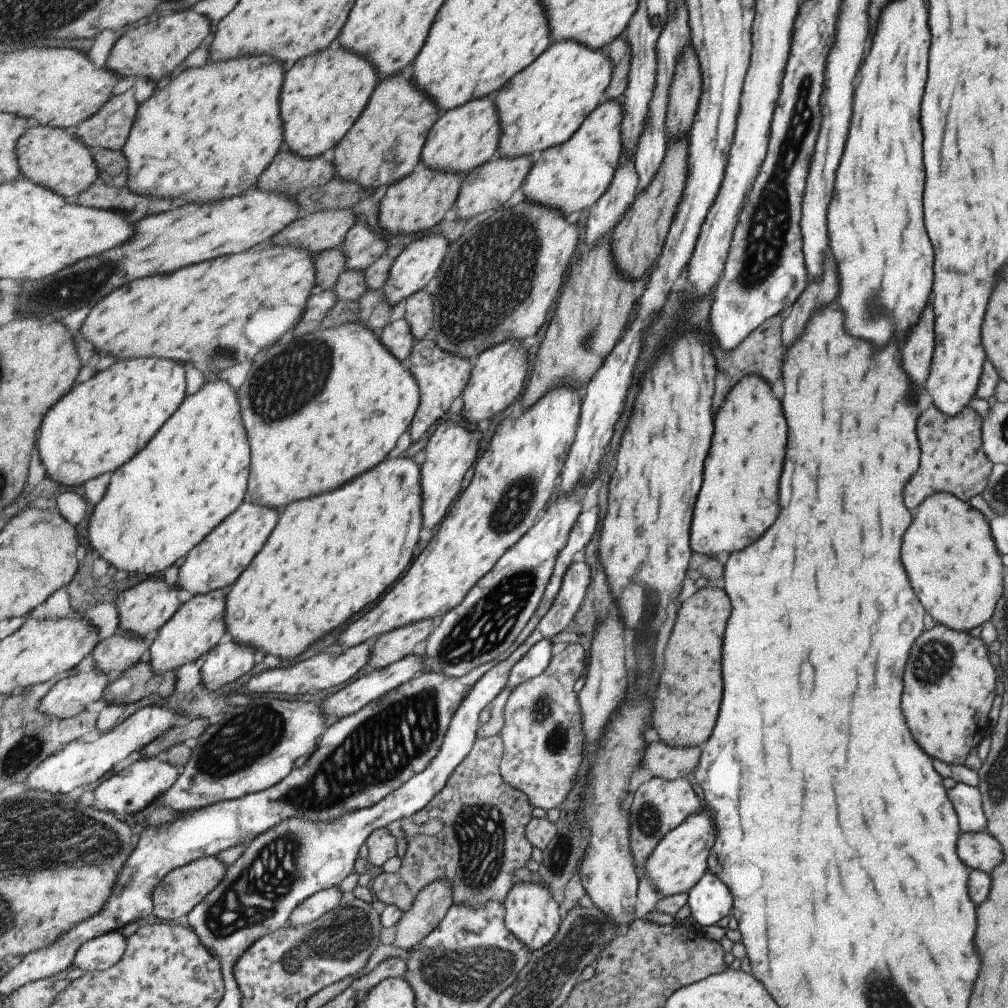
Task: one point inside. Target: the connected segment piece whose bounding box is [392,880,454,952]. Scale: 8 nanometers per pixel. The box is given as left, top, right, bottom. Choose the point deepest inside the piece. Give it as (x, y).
(431, 907)

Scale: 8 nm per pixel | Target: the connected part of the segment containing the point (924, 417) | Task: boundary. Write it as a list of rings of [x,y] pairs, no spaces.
[[[933,405],[921,412],[919,422],[915,426],[917,430],[917,442],[919,442],[919,468],[915,474],[905,482],[903,486],[903,504],[911,510],[917,502],[923,500],[931,490],[949,492],[957,496],[959,500],[981,494],[985,490],[987,476],[991,472],[992,463],[983,453],[981,443],[982,419],[969,407],[964,408],[955,416],[945,416]]]

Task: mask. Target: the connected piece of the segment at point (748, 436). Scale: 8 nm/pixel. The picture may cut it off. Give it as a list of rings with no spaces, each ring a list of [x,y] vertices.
[[[747,374],[723,398],[713,418],[703,482],[691,516],[689,548],[705,556],[729,554],[751,544],[777,514],[777,484],[785,454],[785,418],[769,384]]]

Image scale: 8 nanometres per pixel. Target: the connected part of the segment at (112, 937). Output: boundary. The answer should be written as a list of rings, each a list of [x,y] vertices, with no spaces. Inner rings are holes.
[[[120,931],[95,938],[79,948],[75,967],[89,972],[101,972],[116,966],[127,952],[127,938]]]

